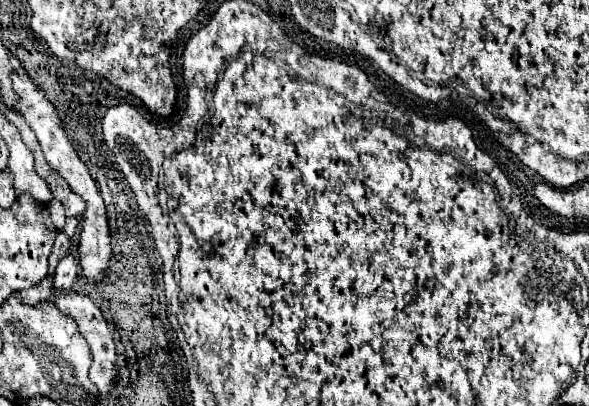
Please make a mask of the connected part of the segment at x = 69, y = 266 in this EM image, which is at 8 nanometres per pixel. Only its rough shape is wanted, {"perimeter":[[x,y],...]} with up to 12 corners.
{"perimeter":[[67,253],[53,277],[55,291],[67,291],[73,285],[61,281],[77,279],[77,259]]}

